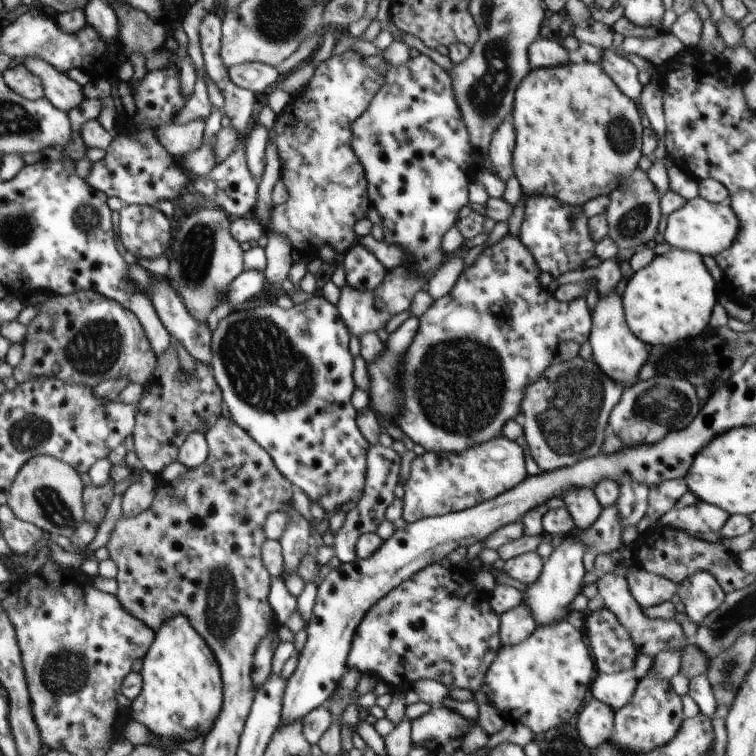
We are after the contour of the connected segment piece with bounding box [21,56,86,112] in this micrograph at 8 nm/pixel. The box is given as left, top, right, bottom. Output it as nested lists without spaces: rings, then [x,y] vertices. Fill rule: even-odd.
[[[28,56],[21,61],[32,74],[42,80],[45,97],[60,110],[70,112],[78,109],[85,101],[83,87],[74,82],[66,72],[56,70],[55,66],[38,56]]]

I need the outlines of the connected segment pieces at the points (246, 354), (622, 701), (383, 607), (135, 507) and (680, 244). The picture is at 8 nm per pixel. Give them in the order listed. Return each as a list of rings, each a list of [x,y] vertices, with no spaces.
[[[320,293],[310,297],[304,304],[294,305],[290,309],[282,309],[276,303],[269,303],[248,310],[232,310],[226,318],[222,319],[212,333],[212,362],[211,371],[215,381],[222,391],[223,401],[226,402],[233,421],[243,428],[274,461],[276,468],[293,484],[303,490],[310,498],[321,506],[330,516],[344,510],[348,512],[360,502],[366,484],[366,468],[368,468],[369,443],[360,433],[356,424],[357,410],[354,409],[350,398],[356,390],[353,380],[354,359],[349,348],[349,332],[346,324],[342,322],[337,306],[330,304]]]
[[[631,670],[614,674],[599,673],[590,685],[590,692],[600,702],[610,706],[612,710],[620,710],[626,706],[638,686],[639,679]]]
[[[440,563],[430,564],[378,600],[356,628],[346,667],[377,676],[393,690],[402,692],[414,686],[414,682],[426,679],[441,682],[449,689],[466,688],[472,693],[480,690],[501,647],[500,615],[491,607],[487,593],[470,586],[470,576],[454,580],[452,574]]]
[[[147,470],[138,473],[138,478],[122,495],[122,514],[126,518],[134,518],[150,508],[158,487],[157,477]]]
[[[698,196],[668,216],[664,238],[671,247],[692,251],[702,256],[716,256],[734,244],[738,228],[739,218],[731,205],[711,203]]]

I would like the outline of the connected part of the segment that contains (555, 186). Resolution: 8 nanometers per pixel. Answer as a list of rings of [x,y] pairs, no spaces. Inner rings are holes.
[[[583,61],[552,68],[531,70],[515,92],[512,123],[515,130],[515,148],[512,154],[512,170],[518,179],[522,195],[508,218],[509,233],[519,236],[528,196],[551,196],[566,206],[581,206],[587,200],[608,195],[633,170],[642,156],[642,123],[639,103],[628,98],[599,63]]]

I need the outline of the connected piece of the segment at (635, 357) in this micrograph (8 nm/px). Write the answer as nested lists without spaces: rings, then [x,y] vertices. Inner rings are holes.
[[[616,292],[599,298],[594,312],[591,313],[591,331],[588,337],[593,350],[593,361],[602,369],[602,372],[620,382],[624,388],[630,388],[638,382],[638,374],[648,360],[648,346],[643,343],[628,328],[626,324],[622,298]]]

